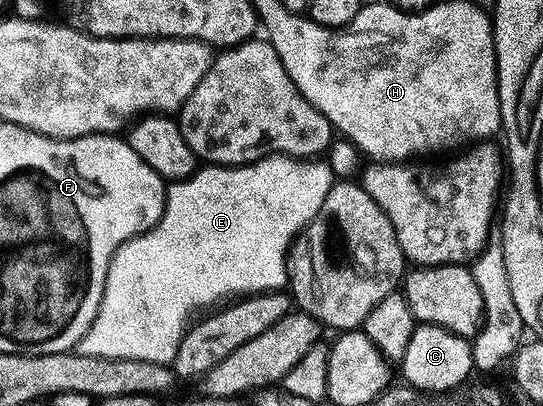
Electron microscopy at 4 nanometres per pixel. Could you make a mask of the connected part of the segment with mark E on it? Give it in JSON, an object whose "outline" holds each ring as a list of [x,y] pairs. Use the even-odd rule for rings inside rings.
{"outline":[[[278,155],[270,159],[262,159],[258,163],[252,163],[248,167],[213,167],[211,165],[201,166],[200,170],[196,172],[196,174],[192,175],[186,181],[182,181],[181,183],[173,183],[168,187],[168,204],[166,205],[166,209],[164,210],[164,216],[162,217],[162,221],[155,227],[152,231],[147,231],[145,235],[140,235],[136,239],[130,240],[128,243],[122,244],[119,249],[116,251],[115,257],[112,259],[112,264],[110,265],[110,269],[108,270],[108,276],[105,279],[105,283],[103,285],[103,290],[108,293],[108,311],[99,311],[98,317],[95,319],[95,325],[100,325],[100,323],[106,323],[106,346],[109,358],[111,359],[137,359],[138,361],[146,361],[147,363],[163,363],[165,365],[172,365],[176,362],[176,354],[178,353],[178,349],[180,348],[180,342],[184,339],[186,334],[186,328],[189,326],[188,319],[192,315],[192,311],[200,311],[203,307],[210,307],[214,303],[218,302],[219,299],[224,299],[227,295],[236,295],[232,297],[240,297],[243,295],[256,296],[259,293],[280,293],[285,290],[284,286],[288,283],[288,250],[292,247],[292,242],[296,239],[296,234],[307,232],[308,227],[314,221],[314,217],[318,217],[318,209],[322,209],[322,205],[326,205],[326,197],[330,197],[330,189],[334,184],[338,182],[338,179],[335,175],[332,174],[332,170],[329,167],[329,164],[324,161],[305,161],[302,159],[294,159],[287,155]],[[276,169],[288,169],[288,171],[292,171],[292,173],[296,173],[296,177],[294,179],[290,179],[290,181],[286,181],[284,183],[284,187],[282,187],[282,183],[280,183],[280,175],[278,175],[278,171]]]}

